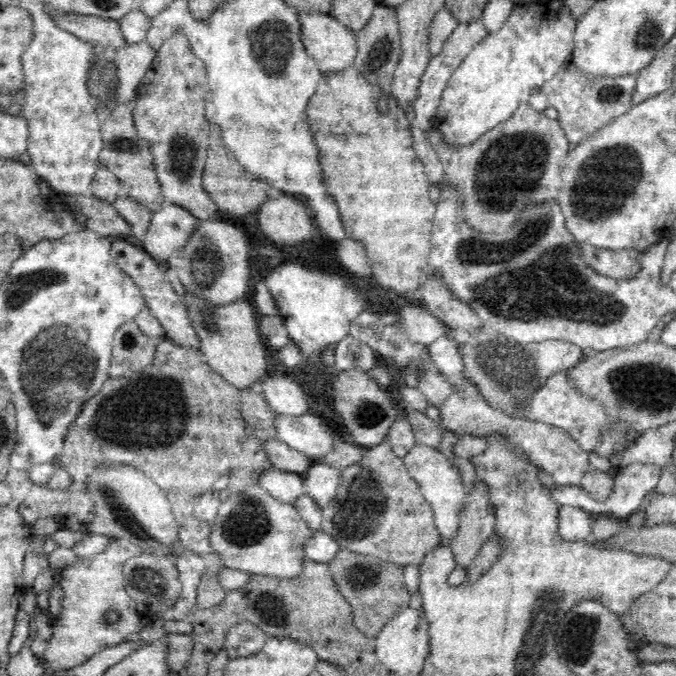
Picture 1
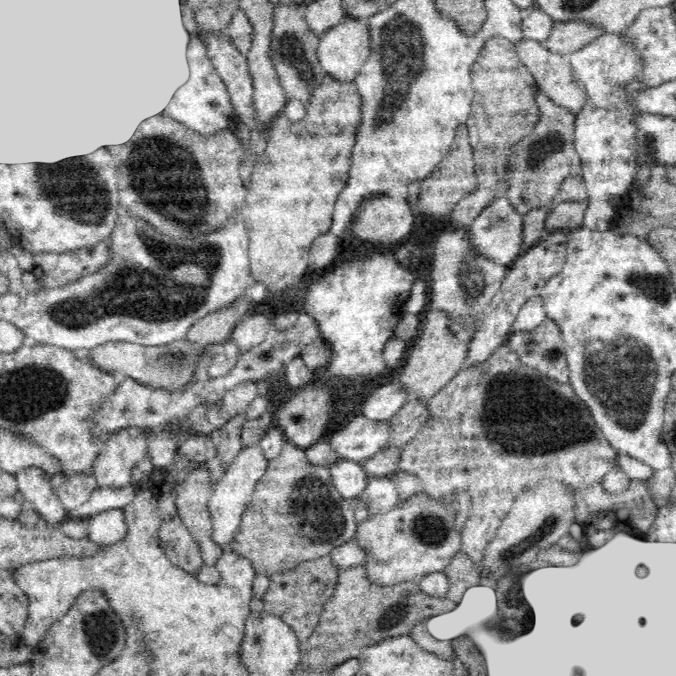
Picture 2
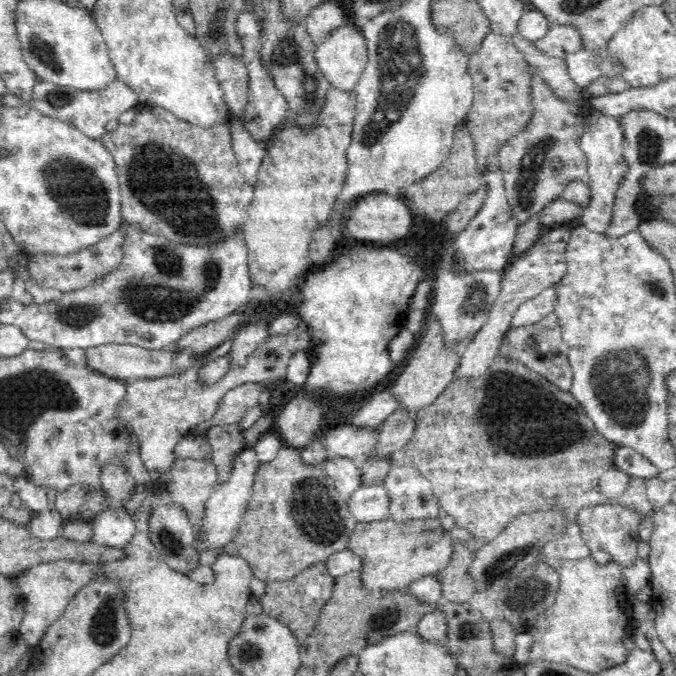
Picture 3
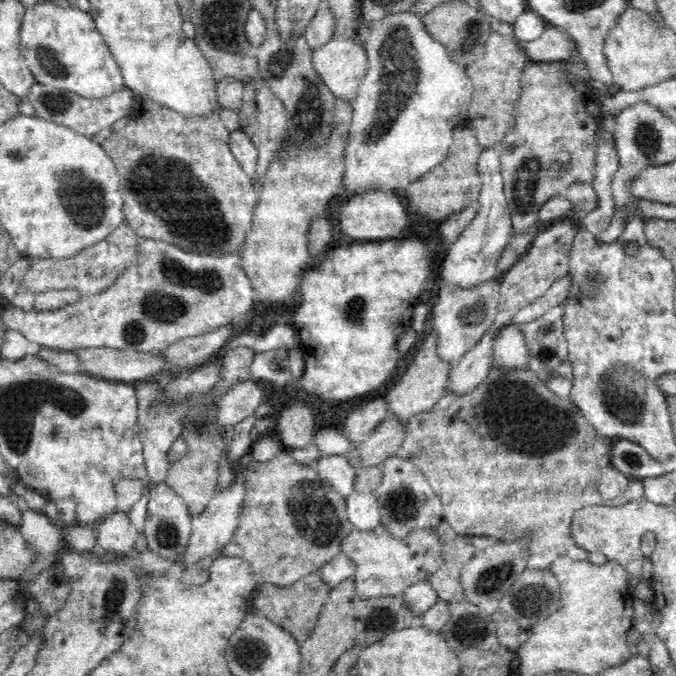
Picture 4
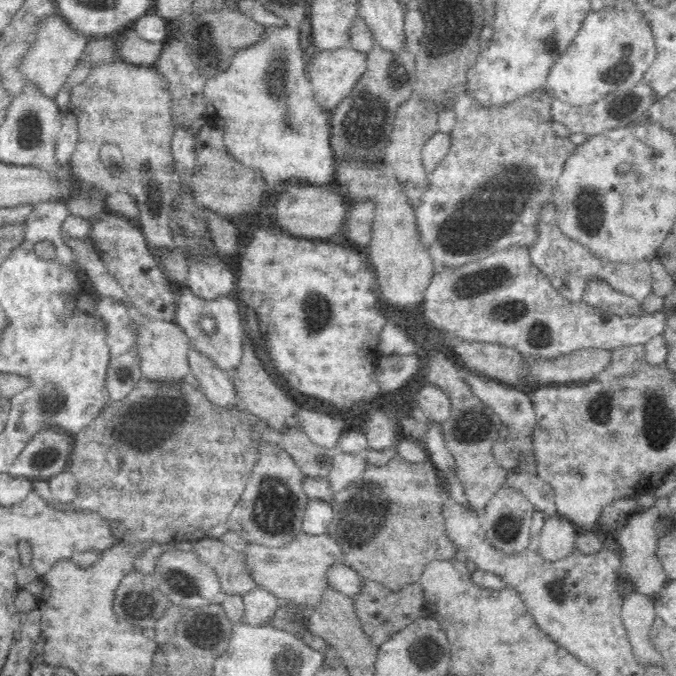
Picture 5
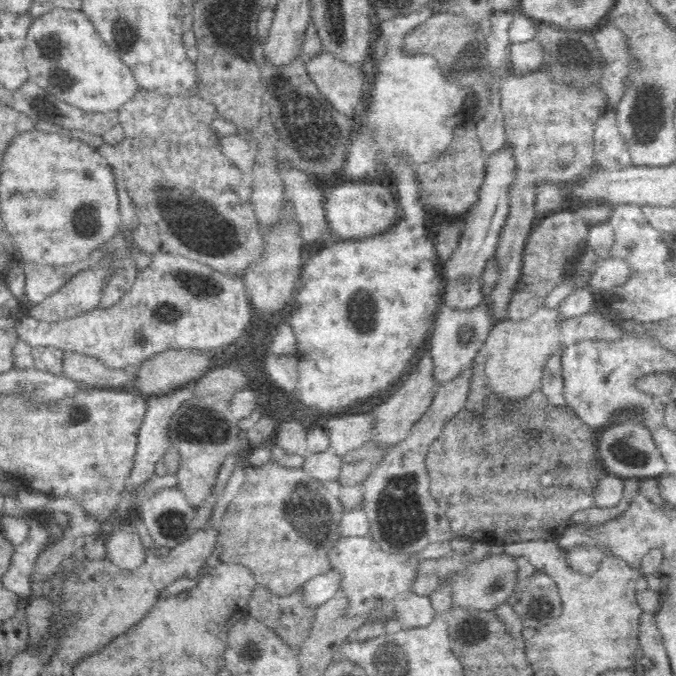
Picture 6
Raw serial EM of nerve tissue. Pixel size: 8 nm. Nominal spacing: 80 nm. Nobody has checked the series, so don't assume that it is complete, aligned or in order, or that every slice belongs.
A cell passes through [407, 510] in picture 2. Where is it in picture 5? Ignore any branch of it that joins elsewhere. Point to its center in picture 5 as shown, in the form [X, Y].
[296, 574]

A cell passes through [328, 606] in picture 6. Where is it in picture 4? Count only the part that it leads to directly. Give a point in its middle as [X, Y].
[346, 621]

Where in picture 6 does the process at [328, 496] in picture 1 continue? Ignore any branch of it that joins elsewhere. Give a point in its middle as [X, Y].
[325, 467]

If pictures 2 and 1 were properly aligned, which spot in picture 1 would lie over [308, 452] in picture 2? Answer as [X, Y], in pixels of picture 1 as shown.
[367, 452]

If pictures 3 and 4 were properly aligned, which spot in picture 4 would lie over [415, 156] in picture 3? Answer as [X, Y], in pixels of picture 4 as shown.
[415, 156]

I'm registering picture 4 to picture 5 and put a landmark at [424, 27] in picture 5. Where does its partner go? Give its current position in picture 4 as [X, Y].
[251, 27]

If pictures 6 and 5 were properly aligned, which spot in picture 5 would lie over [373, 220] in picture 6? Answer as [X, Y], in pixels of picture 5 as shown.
[302, 220]

